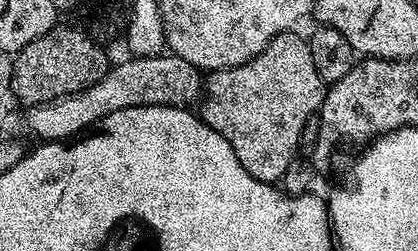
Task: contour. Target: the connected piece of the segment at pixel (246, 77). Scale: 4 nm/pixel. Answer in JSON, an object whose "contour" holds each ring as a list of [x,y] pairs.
{"contour":[[[299,32],[279,34],[260,54],[245,64],[214,71],[206,79],[205,97],[201,102],[203,121],[229,140],[229,148],[237,152],[237,160],[241,160],[245,172],[257,180],[272,184],[278,183],[289,164],[296,161],[298,154],[295,153],[301,150],[305,124],[318,115],[325,93],[325,83],[321,76],[317,76],[317,68],[313,68],[308,39],[295,33]]]}

